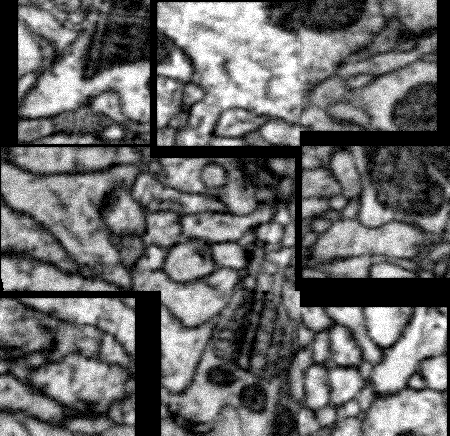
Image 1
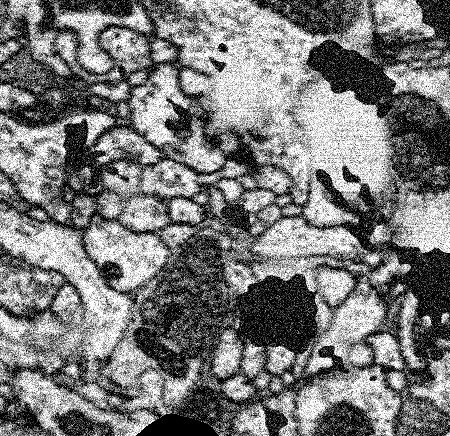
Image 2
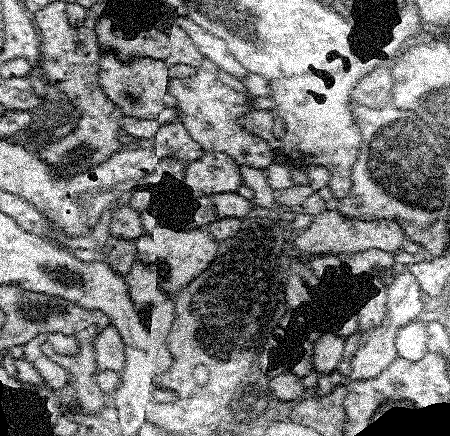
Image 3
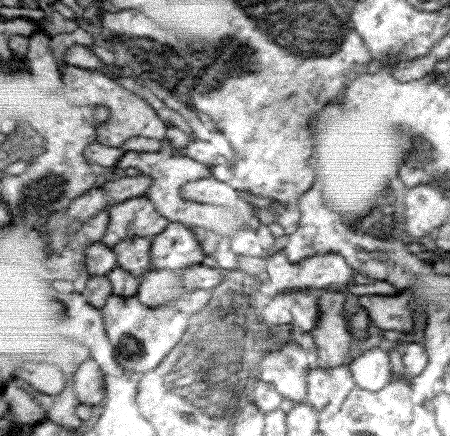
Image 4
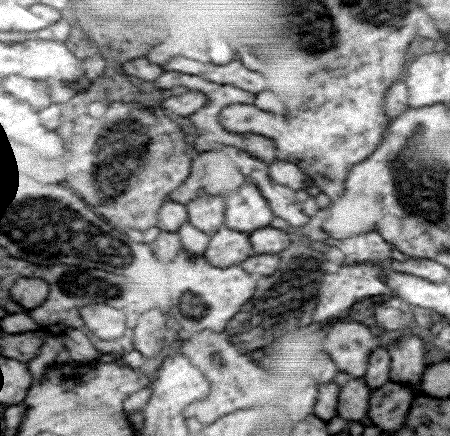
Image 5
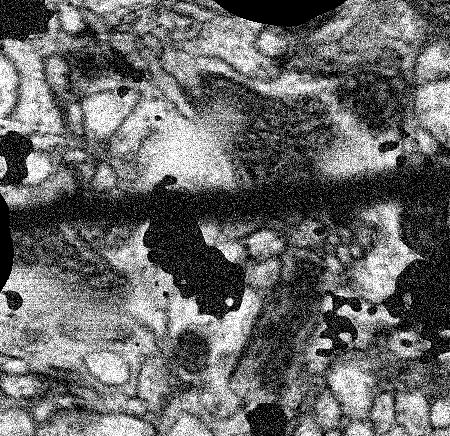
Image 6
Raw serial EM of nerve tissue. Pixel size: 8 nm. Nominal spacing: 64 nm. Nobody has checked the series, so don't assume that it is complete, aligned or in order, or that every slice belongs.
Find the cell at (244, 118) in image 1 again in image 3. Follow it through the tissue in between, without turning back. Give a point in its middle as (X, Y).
(212, 46)

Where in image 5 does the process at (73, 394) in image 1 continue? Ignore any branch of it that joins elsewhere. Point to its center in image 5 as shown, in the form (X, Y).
(81, 351)

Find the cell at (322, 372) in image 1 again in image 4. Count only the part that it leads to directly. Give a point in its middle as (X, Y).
(276, 434)

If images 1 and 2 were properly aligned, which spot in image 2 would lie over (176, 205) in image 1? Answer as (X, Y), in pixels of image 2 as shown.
(141, 151)

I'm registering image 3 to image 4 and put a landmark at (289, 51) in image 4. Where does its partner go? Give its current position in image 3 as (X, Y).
(344, 19)

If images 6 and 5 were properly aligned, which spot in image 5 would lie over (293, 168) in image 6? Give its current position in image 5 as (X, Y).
(295, 50)

